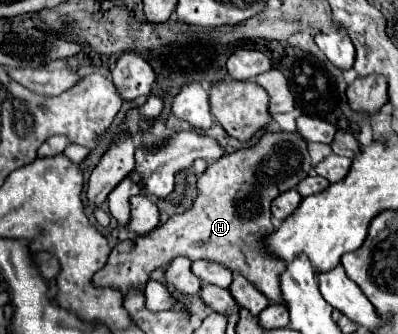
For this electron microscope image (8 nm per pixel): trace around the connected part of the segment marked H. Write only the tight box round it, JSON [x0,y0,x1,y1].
[93,132,311,302]

